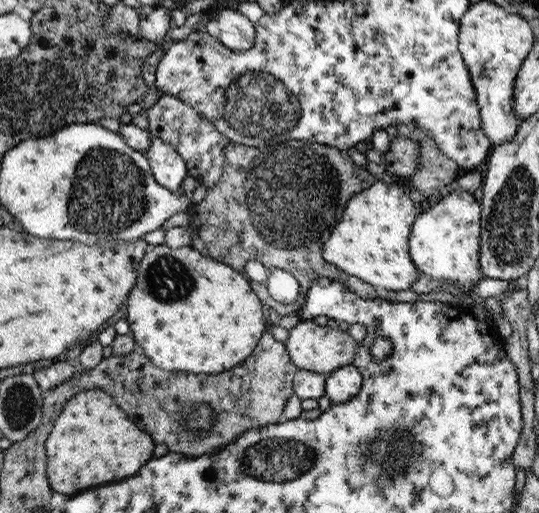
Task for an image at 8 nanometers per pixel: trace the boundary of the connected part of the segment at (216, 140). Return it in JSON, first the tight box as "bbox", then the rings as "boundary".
{"bbox":[146,94,229,186],"boundary":[[[162,94],[154,106],[146,110],[149,128],[152,137],[158,137],[166,143],[170,143],[178,151],[178,154],[185,159],[189,174],[204,186],[218,183],[218,179],[224,171],[224,147],[228,145],[229,139],[220,132],[208,118],[204,118],[193,110],[192,106],[182,102],[174,95]]]}

